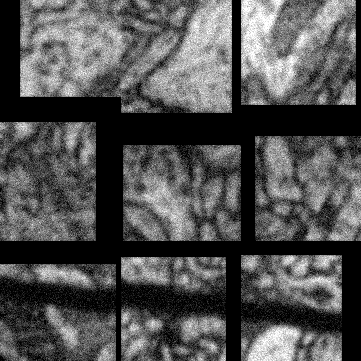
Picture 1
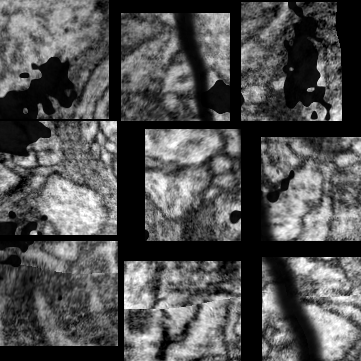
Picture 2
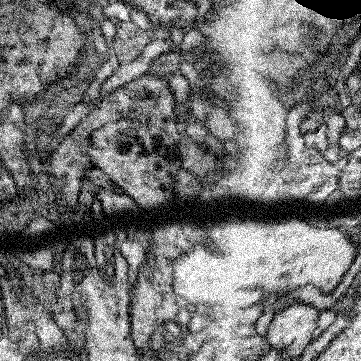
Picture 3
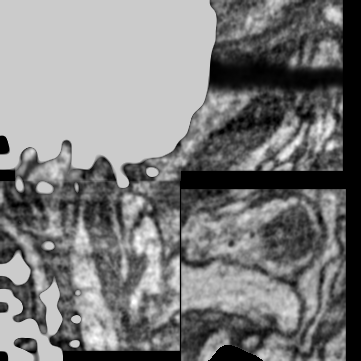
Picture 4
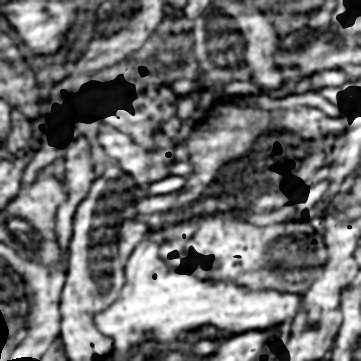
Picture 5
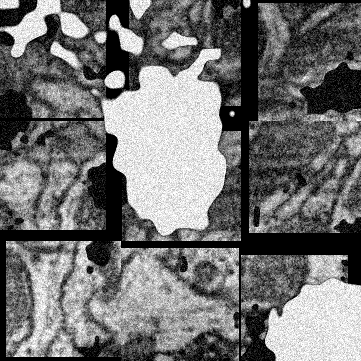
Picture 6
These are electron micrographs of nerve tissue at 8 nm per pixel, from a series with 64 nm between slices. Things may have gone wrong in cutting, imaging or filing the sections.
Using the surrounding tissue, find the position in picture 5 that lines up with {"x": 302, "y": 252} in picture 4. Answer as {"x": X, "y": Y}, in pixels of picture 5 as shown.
{"x": 318, "y": 273}

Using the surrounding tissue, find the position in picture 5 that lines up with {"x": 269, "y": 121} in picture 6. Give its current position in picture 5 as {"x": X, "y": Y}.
{"x": 261, "y": 129}

